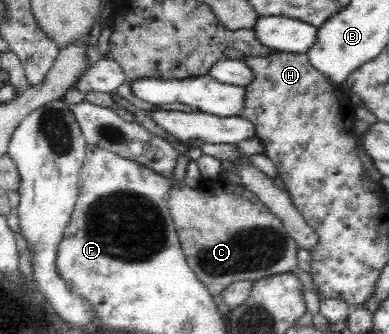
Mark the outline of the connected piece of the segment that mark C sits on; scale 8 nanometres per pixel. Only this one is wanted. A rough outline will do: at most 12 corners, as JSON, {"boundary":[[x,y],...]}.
{"boundary":[[224,176],[173,183],[185,261],[212,296],[297,269],[298,245]]}

